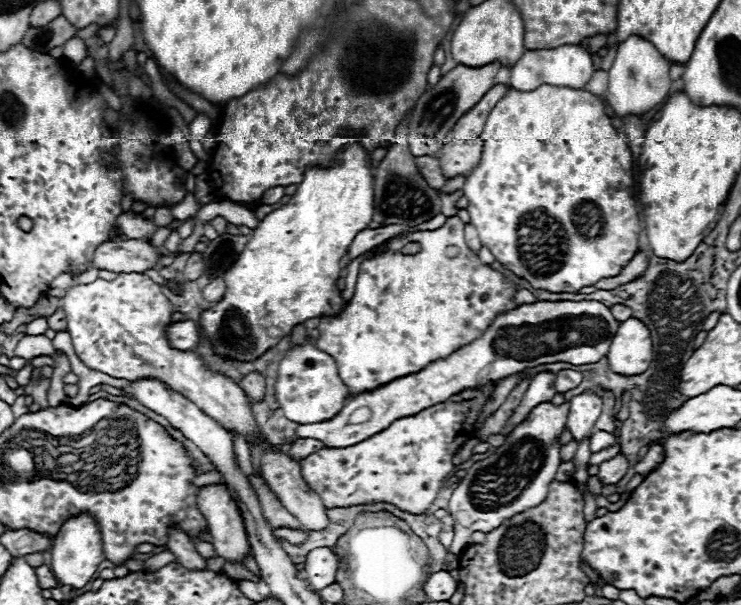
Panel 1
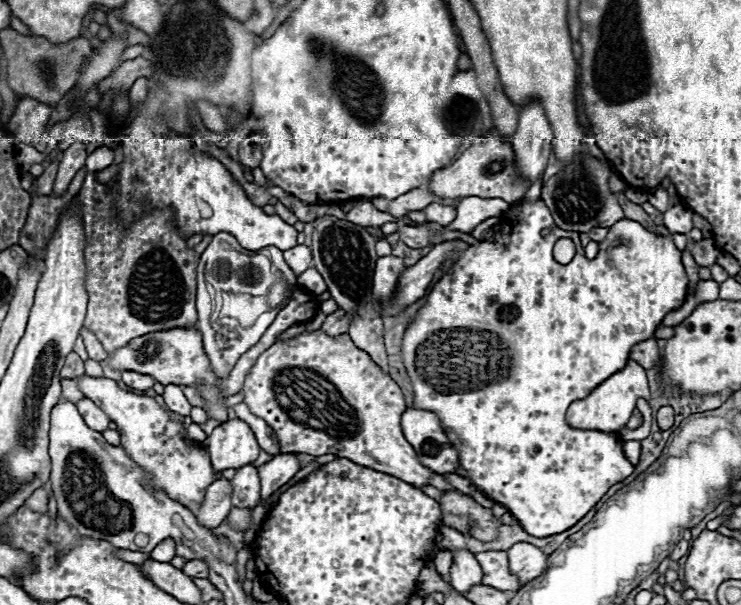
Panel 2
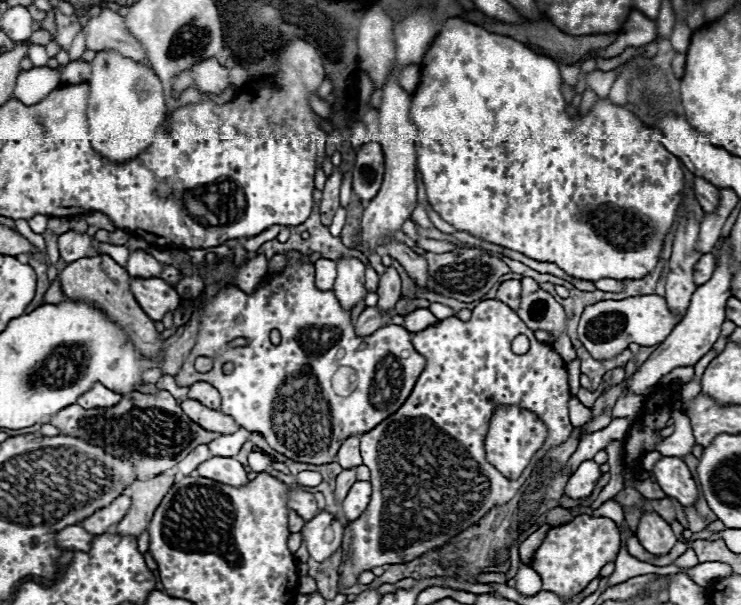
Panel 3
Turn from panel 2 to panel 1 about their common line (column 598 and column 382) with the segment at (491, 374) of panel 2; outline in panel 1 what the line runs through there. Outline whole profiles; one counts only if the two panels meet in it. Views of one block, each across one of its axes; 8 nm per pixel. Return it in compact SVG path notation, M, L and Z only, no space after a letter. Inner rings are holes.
M452 216L438 230L392 236L390 240L386 240L388 252L380 252L372 258L362 260L356 280L356 292L344 312L338 318L320 318L320 338L312 340L312 344L336 360L338 374L348 386L350 394L374 390L376 386L388 384L394 378L420 372L426 364L438 358L446 358L458 348L482 336L482 332L492 324L496 314L508 312L516 306L512 302L516 288L500 272L482 264L468 250L462 230L462 220L458 216ZM408 242L420 242L422 250L414 256L402 254L400 250ZM494 386L478 388L474 400L464 400L460 392L416 416L396 420L390 428L350 448L322 448L300 460L302 476L326 508L392 502L412 514L426 512L454 470L452 458L472 436L472 426L492 390Z

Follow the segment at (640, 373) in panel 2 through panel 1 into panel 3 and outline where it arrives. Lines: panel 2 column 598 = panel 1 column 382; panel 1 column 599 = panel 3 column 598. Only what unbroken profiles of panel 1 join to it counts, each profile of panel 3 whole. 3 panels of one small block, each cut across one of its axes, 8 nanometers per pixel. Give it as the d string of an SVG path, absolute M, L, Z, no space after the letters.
M650 294L626 300L602 300L586 306L580 318L578 338L594 360L610 360L622 354L630 344L654 346L664 342L674 326L676 316L668 310L666 300L662 296Z

